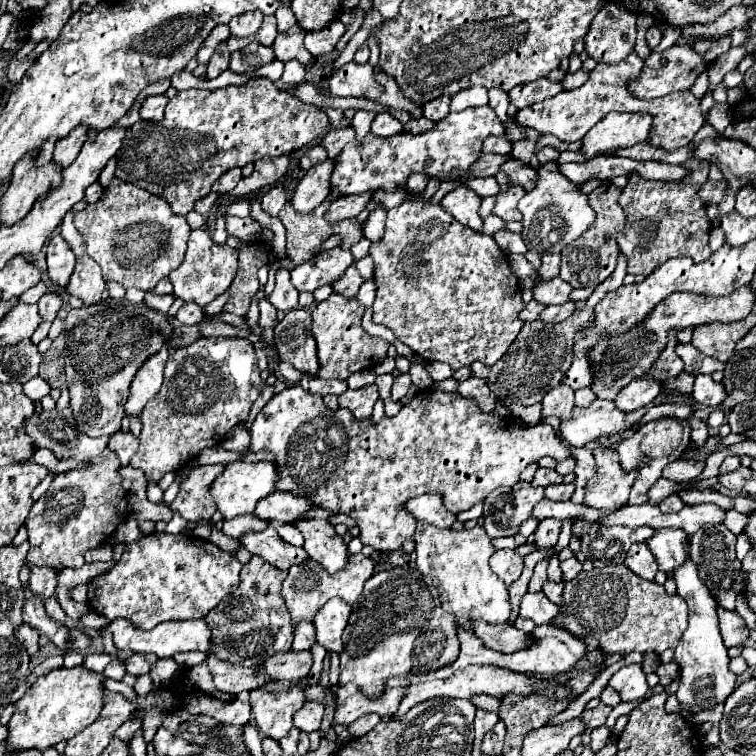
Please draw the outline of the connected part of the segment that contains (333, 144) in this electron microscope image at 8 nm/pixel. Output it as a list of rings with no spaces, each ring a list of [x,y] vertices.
[[[332,128],[332,130],[322,138],[320,144],[326,148],[328,158],[334,160],[334,158],[342,152],[342,148],[344,148],[346,144],[350,144],[350,142],[354,142],[354,128],[338,128],[338,130]]]

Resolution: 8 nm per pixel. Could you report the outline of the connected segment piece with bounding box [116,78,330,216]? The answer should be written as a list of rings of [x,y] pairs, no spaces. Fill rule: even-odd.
[[[252,78],[246,86],[226,86],[218,90],[184,90],[178,92],[166,106],[162,122],[138,120],[128,128],[122,148],[116,154],[116,176],[124,182],[140,186],[164,198],[174,214],[186,216],[194,202],[210,192],[210,186],[230,168],[256,162],[260,158],[274,158],[298,150],[328,130],[330,122],[324,110],[308,106],[284,90],[278,90],[272,80]]]

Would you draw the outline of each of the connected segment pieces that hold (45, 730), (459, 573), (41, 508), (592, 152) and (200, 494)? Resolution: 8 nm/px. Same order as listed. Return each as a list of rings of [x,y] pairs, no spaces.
[[[84,664],[76,668],[62,666],[46,676],[40,676],[34,686],[16,702],[16,710],[8,722],[8,748],[46,750],[46,746],[56,746],[60,740],[72,738],[98,718],[104,694],[104,674],[92,672]]]
[[[418,522],[416,534],[414,534],[414,542],[416,542],[416,566],[418,572],[422,576],[430,576],[438,594],[440,594],[440,602],[442,602],[442,610],[448,610],[450,614],[454,614],[456,620],[456,628],[464,628],[464,630],[474,630],[474,622],[488,622],[488,624],[508,624],[510,622],[510,598],[508,598],[508,588],[506,584],[490,570],[488,566],[488,558],[492,556],[494,548],[490,544],[490,536],[486,534],[486,530],[482,530],[482,526],[474,526],[472,530],[462,530],[462,532],[454,532],[450,528],[436,528],[430,526],[426,522]]]
[[[106,448],[100,456],[90,460],[90,468],[56,474],[48,492],[34,502],[24,522],[30,534],[30,550],[26,556],[28,564],[80,568],[84,564],[84,552],[100,546],[112,536],[116,526],[126,518],[126,490],[120,486],[122,478],[118,468],[120,462],[116,454]]]
[[[608,112],[592,130],[582,138],[580,152],[590,160],[598,154],[612,152],[618,148],[632,148],[644,142],[652,124],[648,114]]]
[[[222,464],[196,466],[186,478],[186,482],[180,486],[180,492],[176,500],[170,504],[170,508],[180,512],[182,518],[190,522],[196,522],[200,518],[210,520],[212,514],[216,512],[216,504],[208,494],[208,488],[222,470],[224,470]]]

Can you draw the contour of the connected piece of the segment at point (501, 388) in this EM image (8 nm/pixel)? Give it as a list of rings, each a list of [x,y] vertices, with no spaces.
[[[620,252],[618,264],[614,272],[592,292],[592,296],[586,300],[586,306],[582,310],[576,310],[570,318],[558,324],[546,324],[540,320],[524,322],[520,334],[512,342],[510,350],[492,366],[484,366],[482,362],[474,362],[472,374],[478,378],[484,378],[488,386],[492,388],[494,396],[498,400],[508,400],[508,404],[538,404],[554,386],[560,384],[564,372],[570,368],[572,362],[572,344],[574,344],[574,332],[580,328],[586,328],[594,320],[594,306],[608,294],[622,286],[626,276],[626,256]]]

